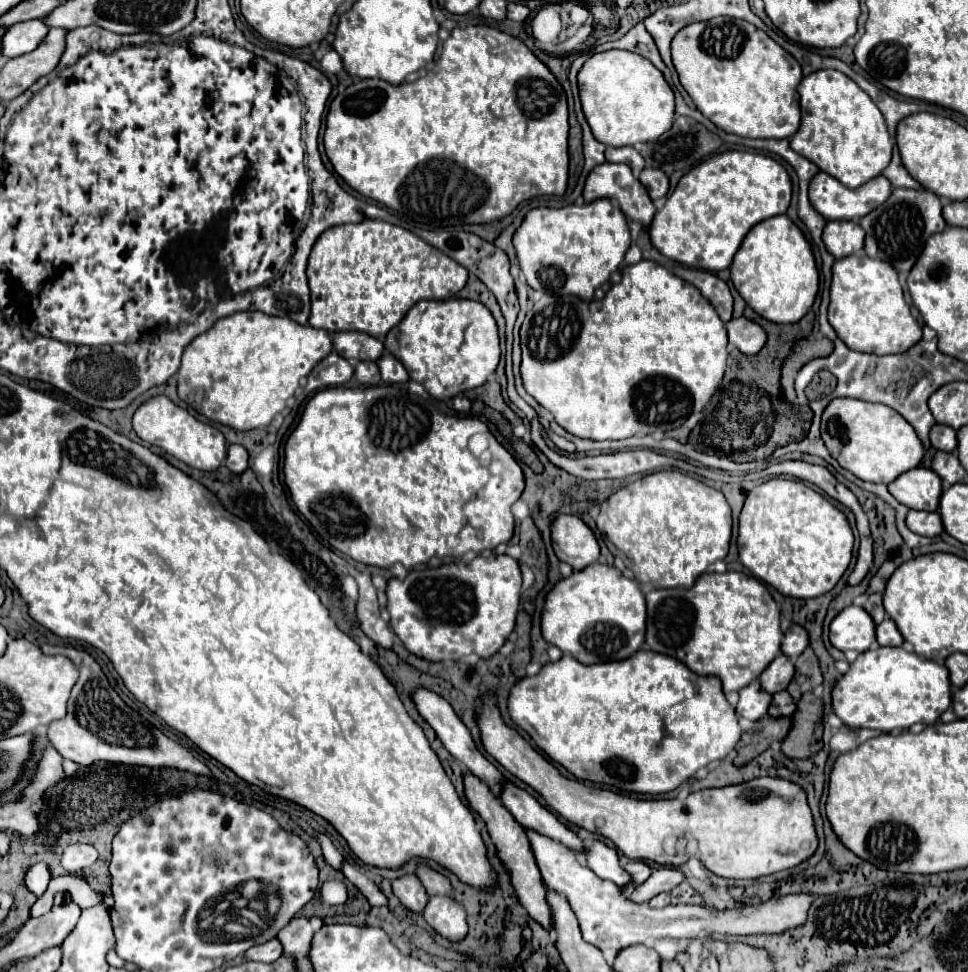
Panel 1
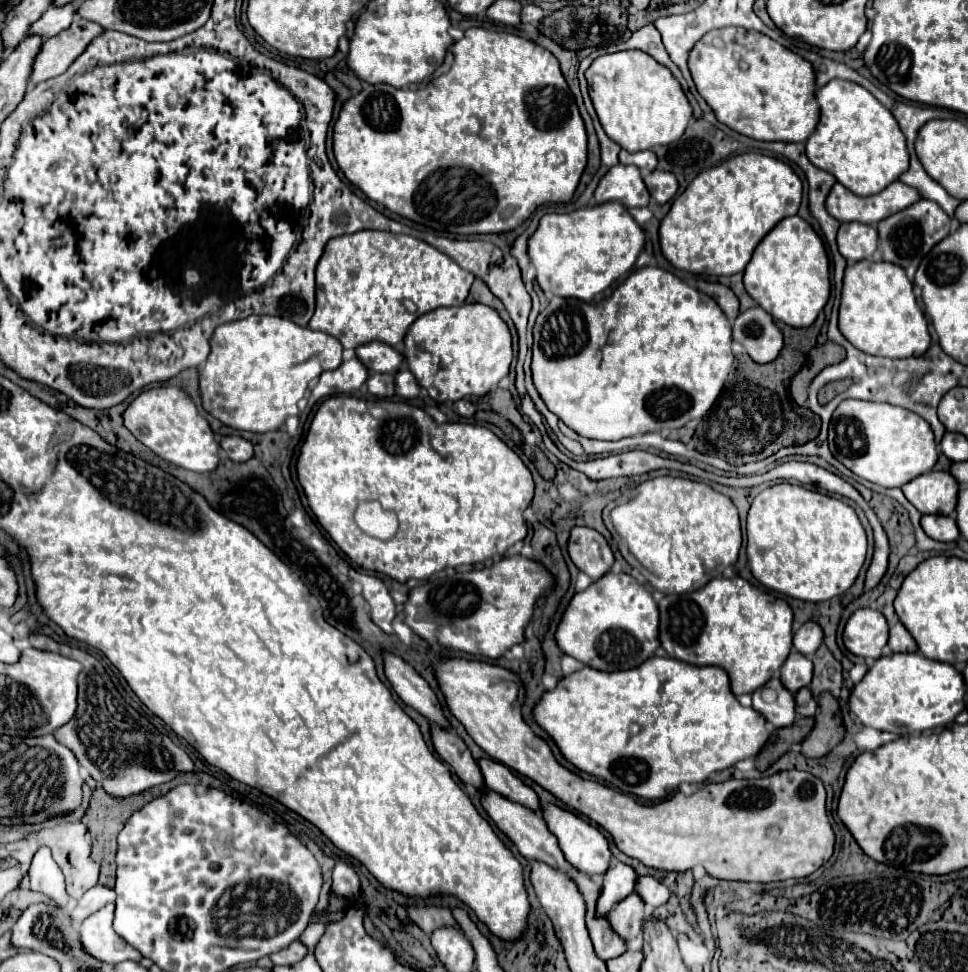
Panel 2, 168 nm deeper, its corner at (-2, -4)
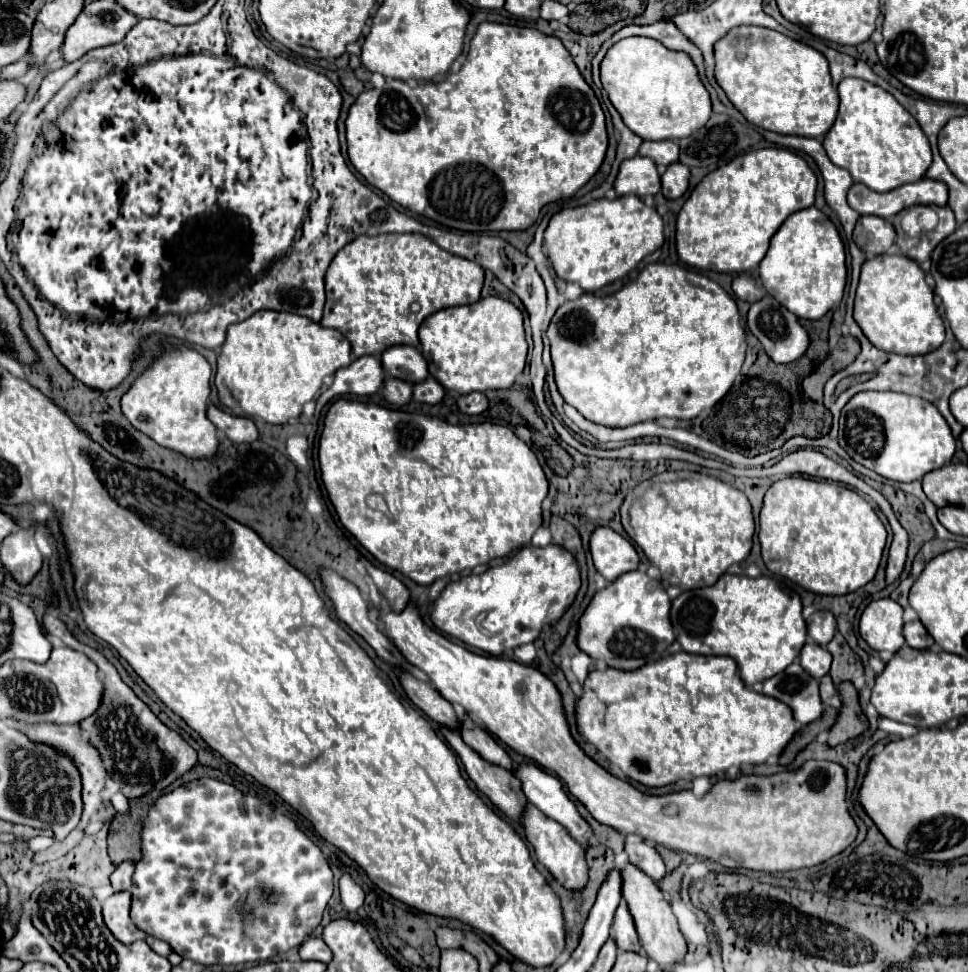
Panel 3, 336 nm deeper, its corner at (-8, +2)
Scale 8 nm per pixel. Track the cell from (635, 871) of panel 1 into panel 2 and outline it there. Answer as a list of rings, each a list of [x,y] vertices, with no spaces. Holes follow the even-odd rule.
[[[615,861],[603,877],[603,891],[597,901],[597,915],[607,915],[621,899],[631,895],[635,887],[637,887],[635,869]]]

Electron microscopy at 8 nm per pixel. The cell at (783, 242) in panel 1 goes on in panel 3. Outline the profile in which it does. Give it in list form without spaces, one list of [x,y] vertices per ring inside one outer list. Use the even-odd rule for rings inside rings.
[[[817,207],[793,213],[771,239],[767,259],[759,263],[763,287],[801,319],[821,319],[833,305],[843,299],[847,283],[845,245],[835,223]]]

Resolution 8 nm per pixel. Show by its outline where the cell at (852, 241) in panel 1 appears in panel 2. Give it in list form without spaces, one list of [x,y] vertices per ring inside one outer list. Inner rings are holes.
[[[841,223],[837,247],[847,263],[869,259],[877,249],[877,229],[863,223]]]

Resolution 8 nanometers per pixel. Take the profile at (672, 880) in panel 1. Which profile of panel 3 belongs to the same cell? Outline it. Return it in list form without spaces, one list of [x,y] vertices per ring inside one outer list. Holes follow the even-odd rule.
[[[621,901],[621,905],[617,907],[615,913],[615,923],[613,923],[613,939],[619,951],[633,951],[639,953],[641,951],[641,943],[635,931],[635,923],[633,917],[625,905],[625,901]]]

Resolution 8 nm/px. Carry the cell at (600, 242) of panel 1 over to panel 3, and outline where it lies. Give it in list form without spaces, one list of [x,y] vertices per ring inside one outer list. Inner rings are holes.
[[[617,197],[613,201],[597,199],[581,207],[561,209],[551,217],[543,245],[561,279],[579,283],[585,291],[597,291],[633,271],[663,241],[663,219],[655,207],[647,207],[639,197]]]

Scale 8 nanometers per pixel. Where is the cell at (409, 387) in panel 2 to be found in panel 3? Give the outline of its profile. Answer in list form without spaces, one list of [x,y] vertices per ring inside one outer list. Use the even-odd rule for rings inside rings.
[[[429,377],[423,383],[419,383],[419,385],[413,387],[413,399],[415,401],[429,403],[429,405],[437,405],[437,403],[443,401],[443,397],[445,397],[443,385],[439,385],[437,379],[433,379],[433,377]]]

